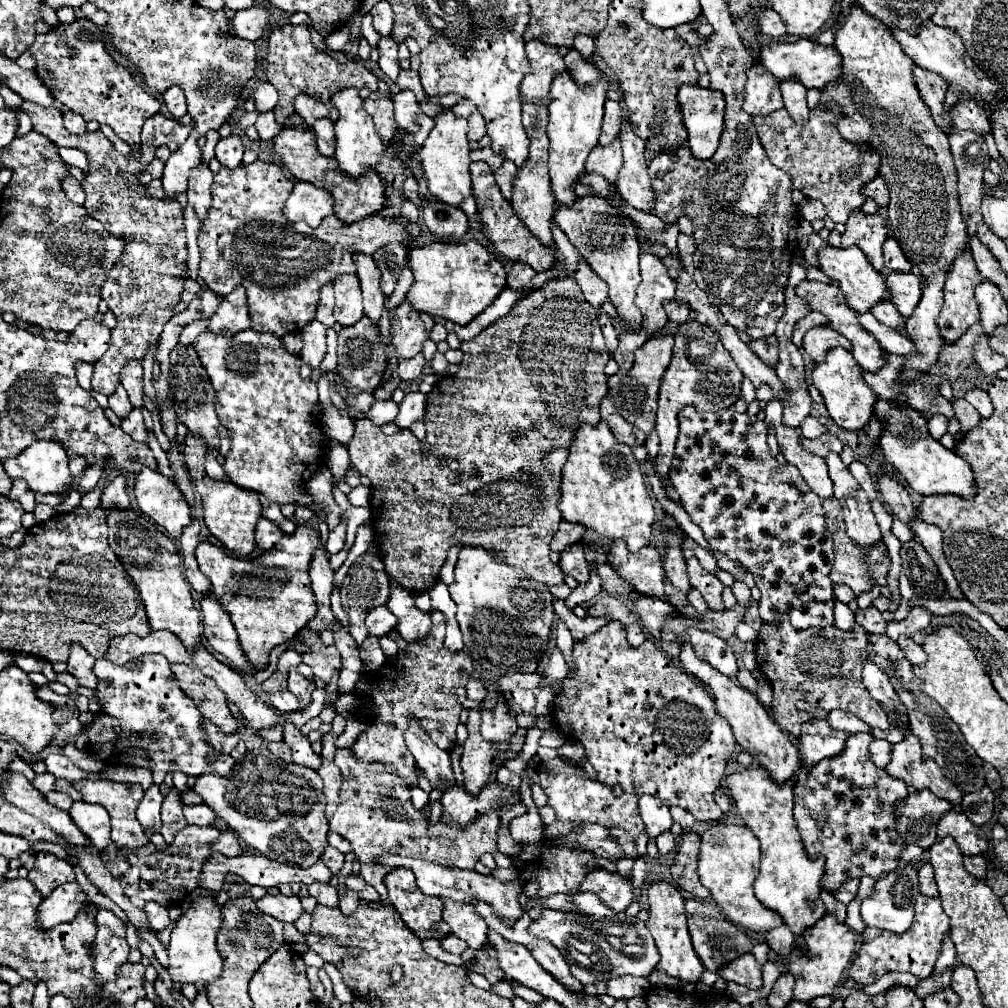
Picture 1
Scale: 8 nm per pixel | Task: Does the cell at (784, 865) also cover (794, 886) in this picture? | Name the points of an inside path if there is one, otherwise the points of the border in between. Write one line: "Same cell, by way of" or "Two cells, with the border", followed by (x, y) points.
Same cell, by way of (786, 877)

